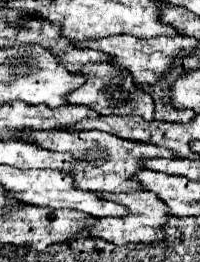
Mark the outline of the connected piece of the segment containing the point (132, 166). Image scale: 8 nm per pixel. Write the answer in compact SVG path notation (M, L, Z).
M46 130L46 132L30 132L24 134L24 140L36 142L38 146L46 150L56 152L70 152L76 170L76 184L80 190L96 190L96 192L142 192L146 190L138 180L134 180L136 172L144 170L144 160L148 158L176 158L172 150L164 150L160 146L144 144L144 142L132 142L122 140L112 134L100 132L100 130L88 130L88 132L68 132L68 130Z

